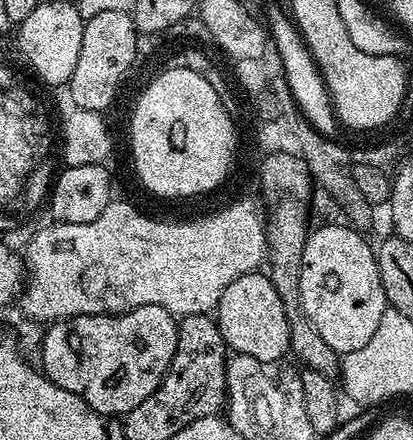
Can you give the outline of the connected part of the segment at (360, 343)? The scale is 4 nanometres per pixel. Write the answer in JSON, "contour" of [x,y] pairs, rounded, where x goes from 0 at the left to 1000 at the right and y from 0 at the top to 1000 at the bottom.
{"contour":[[[840,507],[785,511],[777,520],[758,518],[738,543],[738,566],[729,589],[729,675],[731,698],[748,718],[770,759],[806,791],[814,805],[831,807],[881,789],[906,764],[915,734],[925,727],[932,702],[942,700],[930,677],[925,634],[915,616],[908,564],[879,527],[852,518]]]}

